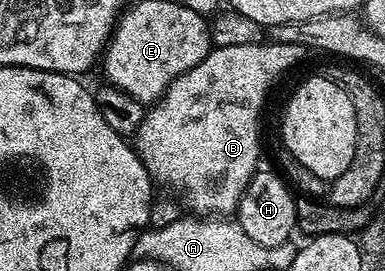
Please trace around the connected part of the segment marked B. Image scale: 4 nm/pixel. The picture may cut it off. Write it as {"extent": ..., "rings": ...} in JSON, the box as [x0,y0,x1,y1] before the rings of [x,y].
{"extent":[135,42,303,218],"rings":[[[258,42],[243,46],[223,46],[213,48],[199,66],[191,66],[165,91],[165,95],[146,111],[141,125],[135,133],[137,156],[149,172],[154,185],[161,184],[190,213],[202,218],[229,218],[236,213],[243,190],[259,170],[261,160],[261,107],[265,95],[273,88],[273,83],[288,68],[293,68],[301,60],[303,49],[300,44],[278,44]]]}

